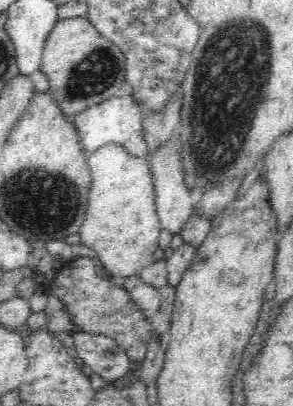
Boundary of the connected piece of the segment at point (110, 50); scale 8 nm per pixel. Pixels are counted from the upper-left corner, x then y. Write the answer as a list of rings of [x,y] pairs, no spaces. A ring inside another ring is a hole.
[[[88,17],[58,21],[43,50],[40,71],[46,74],[54,100],[66,116],[76,115],[92,104],[121,94],[126,86],[126,57],[112,42],[98,33]]]

